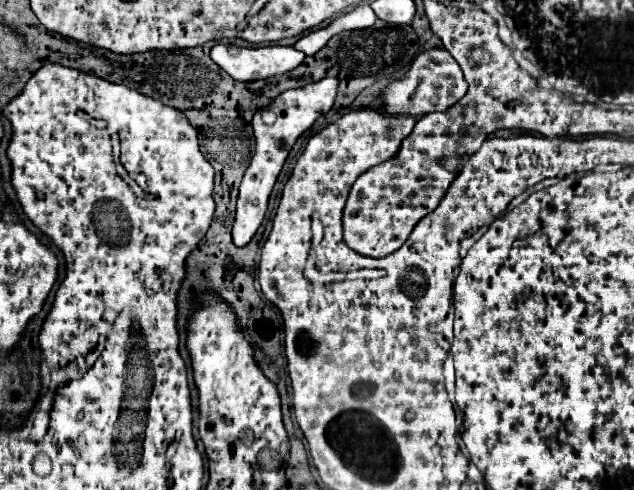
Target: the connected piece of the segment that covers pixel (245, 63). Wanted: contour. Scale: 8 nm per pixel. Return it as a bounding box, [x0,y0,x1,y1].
[210,44,306,82]

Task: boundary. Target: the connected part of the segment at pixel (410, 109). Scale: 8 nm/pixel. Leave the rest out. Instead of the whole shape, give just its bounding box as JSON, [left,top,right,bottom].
[380,48,468,114]

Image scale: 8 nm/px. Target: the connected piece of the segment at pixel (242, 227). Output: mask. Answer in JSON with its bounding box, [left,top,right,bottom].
[232,78,338,248]

